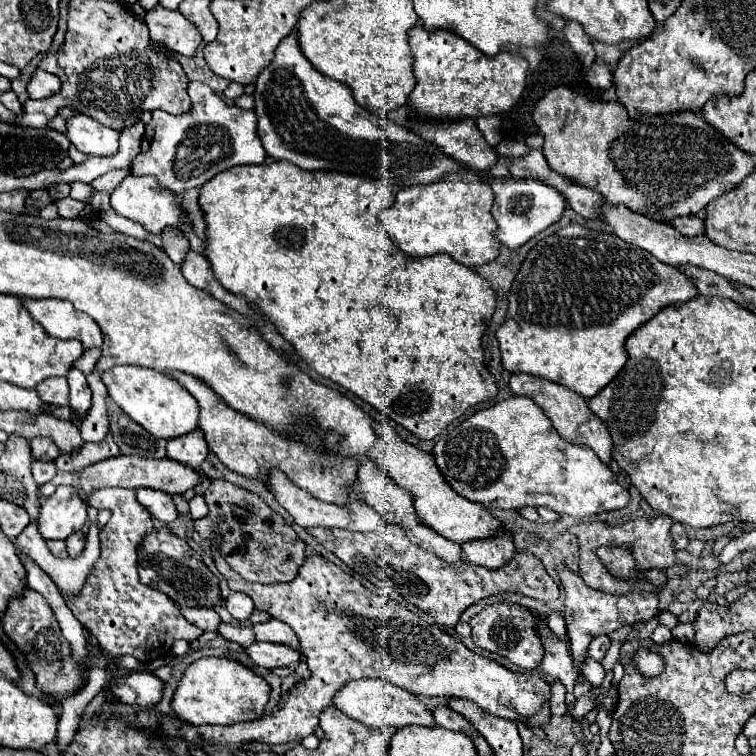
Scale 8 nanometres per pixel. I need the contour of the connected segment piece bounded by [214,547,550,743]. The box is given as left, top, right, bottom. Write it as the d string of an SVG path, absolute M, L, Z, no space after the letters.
M214 547L214 561L232 591L242 591L242 593L250 595L256 609L266 611L272 619L278 619L294 629L294 633L300 639L306 665L312 671L312 675L308 679L300 681L286 695L280 697L278 707L270 715L264 715L250 723L238 723L234 727L232 743L254 741L254 739L264 741L264 743L300 741L306 735L312 735L316 731L318 717L326 707L332 705L334 693L344 683L348 683L352 679L364 679L364 677L386 679L394 685L408 689L414 695L464 697L464 699L478 703L484 711L488 711L492 715L512 719L512 721L522 721L532 729L538 729L550 721L550 709L548 709L550 685L542 677L510 671L504 665L470 651L456 635L450 635L450 633L442 631L438 625L434 625L432 621L426 621L424 611L420 611L418 607L372 593L358 579L344 573L340 567L336 567L334 563L330 563L328 559L324 559L320 555L306 557L304 565L300 567L300 571L292 583L276 583L276 585L260 585L260 583L244 581L242 577L238 577L238 573L234 573L226 565L224 557L218 553L216 547Z

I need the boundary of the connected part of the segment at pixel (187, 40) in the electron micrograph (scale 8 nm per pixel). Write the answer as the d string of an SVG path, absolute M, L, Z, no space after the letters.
M160 5L148 11L146 25L150 29L152 41L180 55L192 57L202 41L198 29L180 11L166 11Z

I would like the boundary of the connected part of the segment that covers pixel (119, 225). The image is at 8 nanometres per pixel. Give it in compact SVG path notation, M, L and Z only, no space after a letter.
M110 209L110 211L102 211L102 213L100 213L100 219L102 219L104 223L108 223L114 231L124 233L124 235L130 235L130 237L144 239L144 237L148 235L146 229L144 229L142 225L138 225L136 221L130 221L130 219L126 219L126 217L118 215L118 213L114 213L114 209Z

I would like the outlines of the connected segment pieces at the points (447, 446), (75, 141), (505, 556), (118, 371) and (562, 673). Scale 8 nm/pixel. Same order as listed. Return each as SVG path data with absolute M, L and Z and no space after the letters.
M522 395L478 409L458 427L442 433L432 453L448 485L482 507L516 509L542 505L560 515L588 517L622 509L630 501L628 487L620 485L616 473L592 449L562 439L546 413Z
M78 113L68 119L68 139L70 143L92 157L112 157L118 151L118 131L100 125L88 115Z
M502 527L496 537L484 537L482 541L466 541L462 549L466 561L488 569L498 569L506 565L506 561L510 561L516 551L512 533L506 527Z
M122 365L102 373L102 383L106 385L112 401L154 437L174 439L198 427L198 403L176 379L166 373L154 373L154 369Z
M546 619L540 621L538 631L540 631L542 643L544 643L544 649L546 649L546 655L540 663L540 669L546 675L550 675L552 679L560 679L560 683L572 693L574 685L576 685L576 679L578 679L578 669L574 669L568 645L564 641L560 641L550 631L550 627L546 625Z

